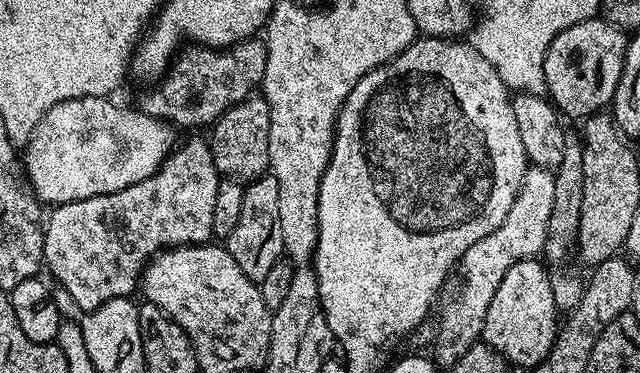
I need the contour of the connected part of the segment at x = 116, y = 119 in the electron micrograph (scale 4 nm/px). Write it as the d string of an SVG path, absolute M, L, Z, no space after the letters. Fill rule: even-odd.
M74 100L58 102L37 124L35 133L25 143L25 150L35 146L55 146L55 154L39 154L39 178L25 174L30 189L40 203L62 204L75 199L124 190L132 182L155 174L173 149L170 125L146 116L131 118L123 127L123 114L111 100ZM51 134L51 142L47 142ZM47 162L47 166L43 166Z

